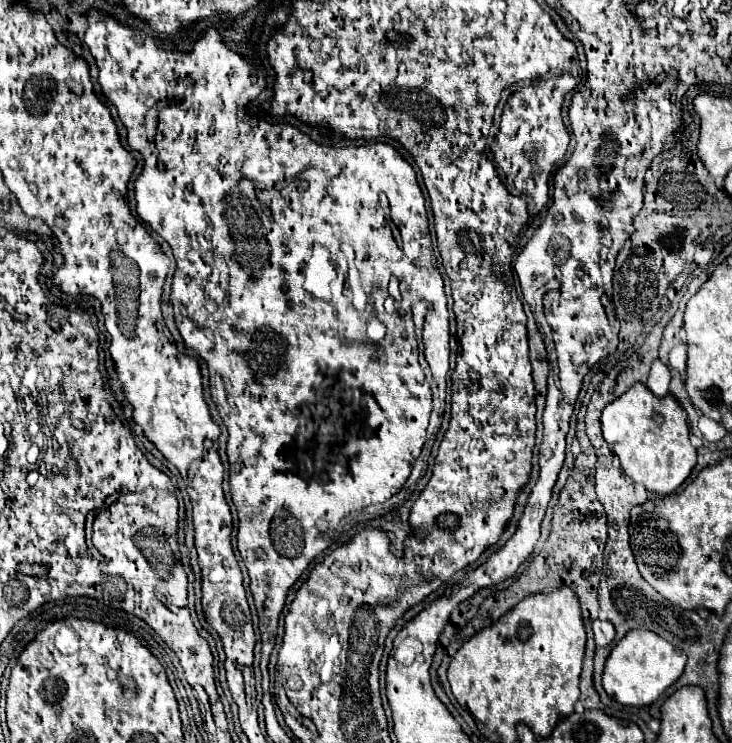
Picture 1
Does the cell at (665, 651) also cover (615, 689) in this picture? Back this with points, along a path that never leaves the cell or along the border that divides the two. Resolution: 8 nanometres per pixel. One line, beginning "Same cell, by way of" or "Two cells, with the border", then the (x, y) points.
Same cell, by way of (652, 658), (641, 673), (618, 689)

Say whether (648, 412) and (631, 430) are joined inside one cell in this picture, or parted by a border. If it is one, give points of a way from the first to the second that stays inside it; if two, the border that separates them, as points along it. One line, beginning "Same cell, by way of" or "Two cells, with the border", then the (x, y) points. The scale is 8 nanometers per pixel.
Same cell, by way of (637, 417), (633, 430)

